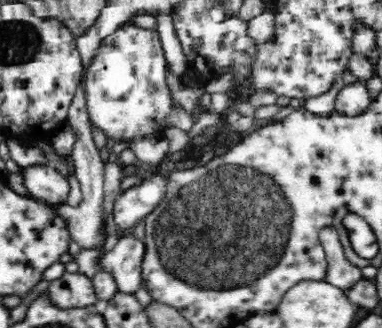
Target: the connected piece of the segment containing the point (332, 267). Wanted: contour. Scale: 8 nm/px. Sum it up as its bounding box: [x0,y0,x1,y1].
[320,228,363,290]

